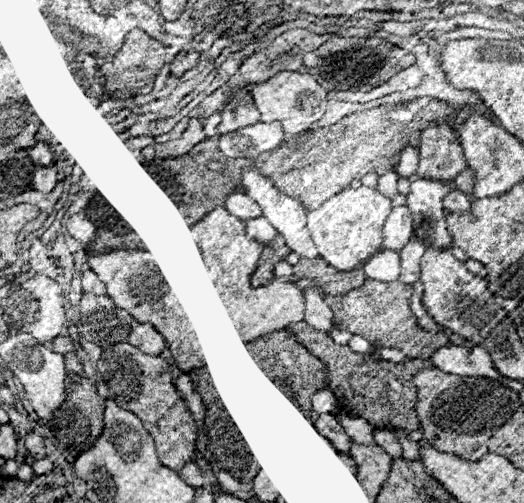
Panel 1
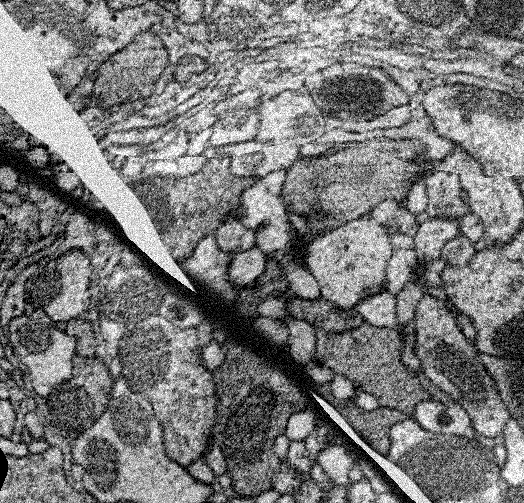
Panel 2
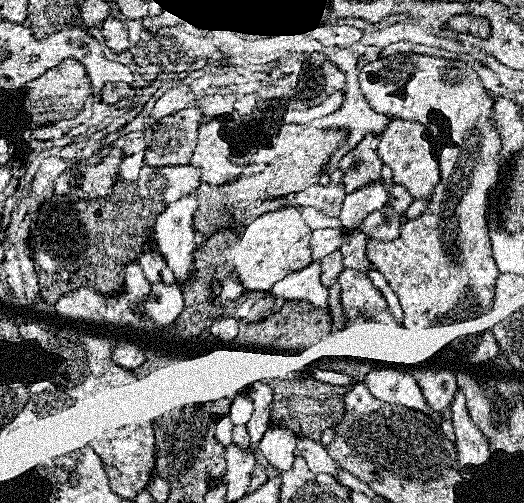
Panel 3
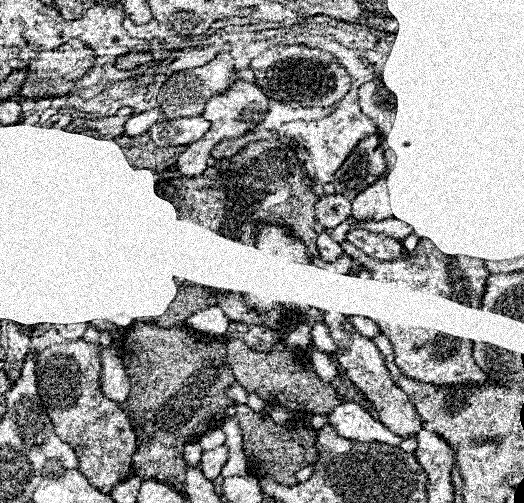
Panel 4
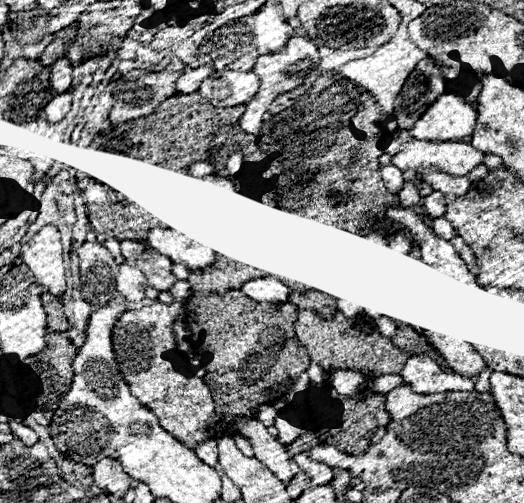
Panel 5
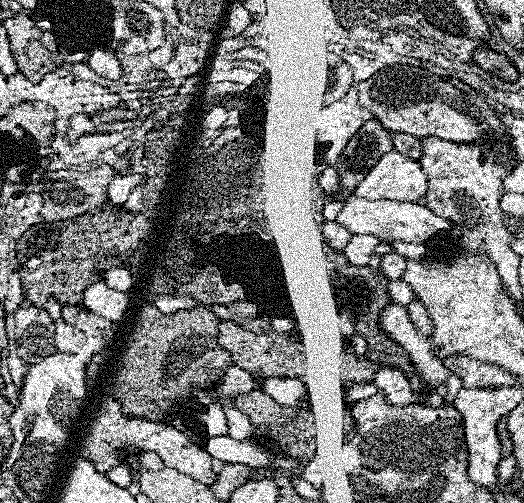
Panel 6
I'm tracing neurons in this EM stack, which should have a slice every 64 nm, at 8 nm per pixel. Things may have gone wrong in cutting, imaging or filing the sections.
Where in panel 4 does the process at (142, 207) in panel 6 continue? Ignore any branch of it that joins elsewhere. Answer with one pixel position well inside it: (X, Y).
(175, 131)

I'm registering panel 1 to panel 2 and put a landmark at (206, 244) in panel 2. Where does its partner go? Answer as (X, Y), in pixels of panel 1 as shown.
(214, 210)

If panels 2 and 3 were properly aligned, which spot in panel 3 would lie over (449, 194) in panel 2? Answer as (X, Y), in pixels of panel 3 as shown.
(372, 170)

